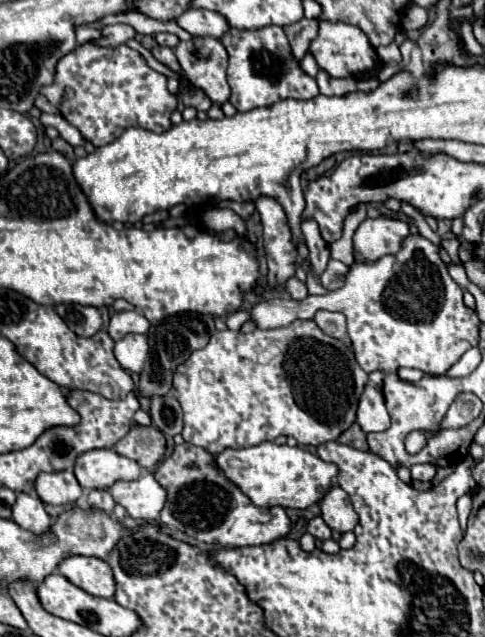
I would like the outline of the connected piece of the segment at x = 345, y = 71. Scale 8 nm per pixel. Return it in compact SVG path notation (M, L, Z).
M321 21L319 33L311 41L309 51L317 59L319 67L323 71L327 71L331 77L357 77L357 73L363 75L377 67L377 53L369 45L369 39L365 37L365 33L361 33L361 29L357 29L353 25L345 25L345 23Z

